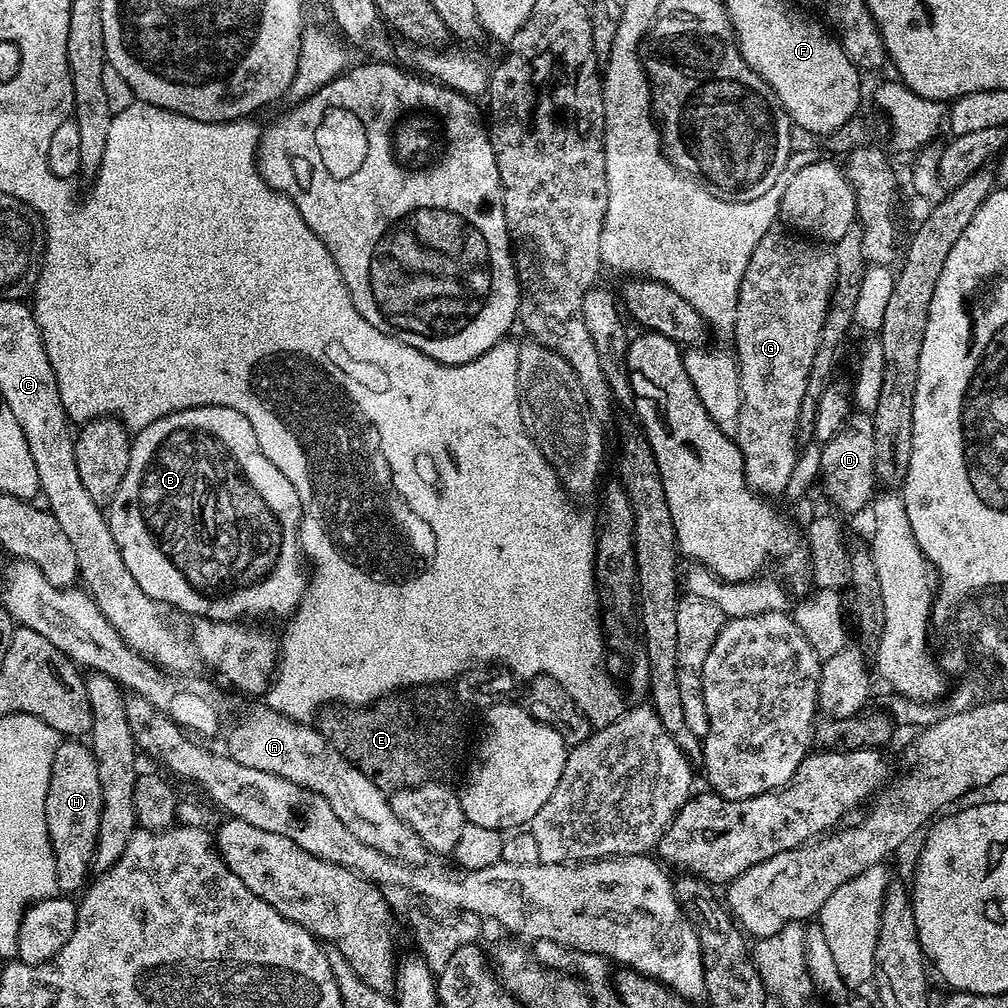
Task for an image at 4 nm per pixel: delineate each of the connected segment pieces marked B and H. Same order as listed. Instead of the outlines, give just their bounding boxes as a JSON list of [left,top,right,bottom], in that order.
[[110,404,309,620],[46,738,104,894]]

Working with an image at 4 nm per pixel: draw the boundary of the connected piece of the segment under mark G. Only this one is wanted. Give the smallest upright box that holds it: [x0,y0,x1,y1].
[734,230,839,494]

